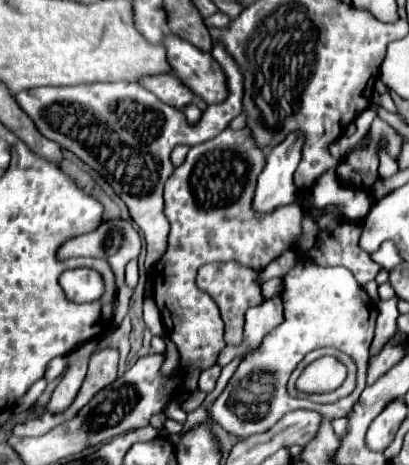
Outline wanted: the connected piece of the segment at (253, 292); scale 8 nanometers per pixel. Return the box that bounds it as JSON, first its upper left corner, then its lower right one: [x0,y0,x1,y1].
[196,262,261,344]

